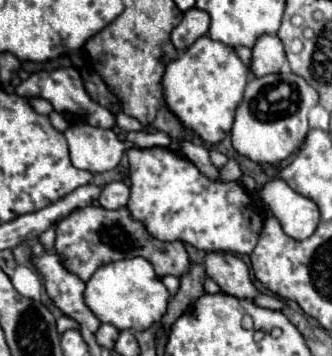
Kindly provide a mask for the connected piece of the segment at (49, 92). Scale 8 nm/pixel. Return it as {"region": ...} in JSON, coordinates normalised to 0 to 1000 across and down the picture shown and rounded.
{"region":[[[175,191],[163,202],[108,202],[48,247],[48,264],[66,275],[133,275],[157,292],[157,303],[181,326],[229,337],[229,343],[271,343],[271,354],[295,354],[295,360],[343,360],[349,354],[343,320],[325,303],[289,292],[265,270],[265,258],[247,236],[241,202],[229,191]]]}

